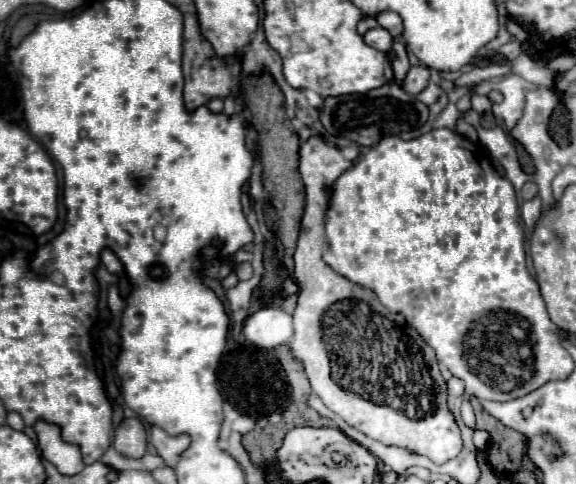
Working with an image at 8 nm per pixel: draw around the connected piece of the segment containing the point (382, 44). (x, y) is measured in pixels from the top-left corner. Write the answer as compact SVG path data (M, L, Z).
M373 28L373 30L365 32L363 34L363 40L369 46L373 46L373 48L377 48L381 52L387 52L391 48L391 44L393 44L393 36L389 32L385 32L383 28Z

